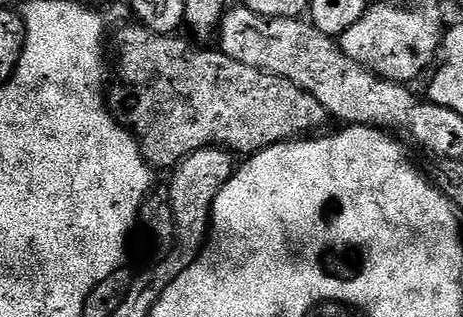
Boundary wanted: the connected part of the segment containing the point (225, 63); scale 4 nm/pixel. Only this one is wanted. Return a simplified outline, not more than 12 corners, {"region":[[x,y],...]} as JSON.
{"region":[[141,24],[116,34],[123,125],[153,167],[323,131],[282,76]]}

